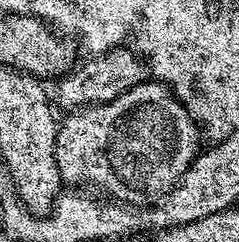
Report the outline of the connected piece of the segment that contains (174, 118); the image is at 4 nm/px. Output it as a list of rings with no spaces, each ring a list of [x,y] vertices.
[[[143,79],[115,99],[105,101],[102,105],[84,106],[66,117],[69,118],[66,121],[64,118],[58,124],[55,139],[55,159],[62,182],[69,187],[102,189],[97,191],[108,195],[112,200],[134,207],[148,206],[157,198],[170,193],[185,176],[187,167],[199,152],[197,122],[173,96],[172,89],[156,79]]]

